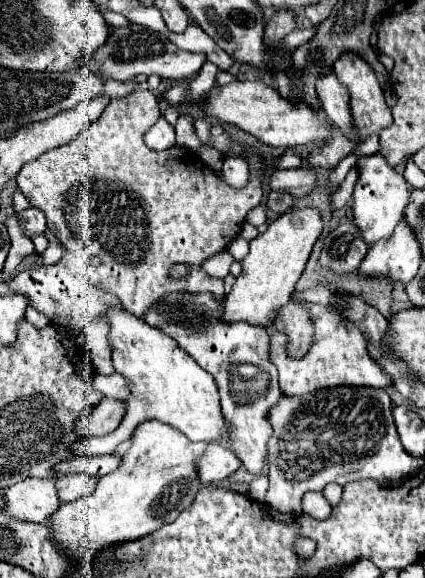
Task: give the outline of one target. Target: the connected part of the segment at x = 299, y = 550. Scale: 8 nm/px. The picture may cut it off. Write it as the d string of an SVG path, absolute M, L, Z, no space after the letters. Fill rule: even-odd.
M297 537L297 541L295 541L295 553L297 553L299 559L307 561L315 553L315 541L311 541L307 537Z

